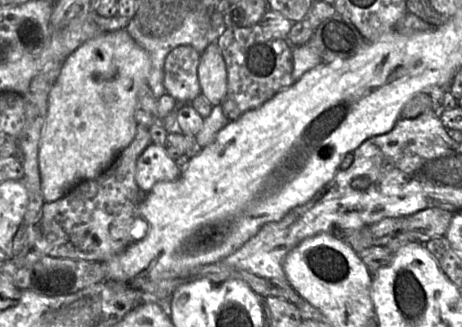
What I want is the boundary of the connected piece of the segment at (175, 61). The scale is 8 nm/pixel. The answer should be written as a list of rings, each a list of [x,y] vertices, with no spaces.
[[[190,45],[171,50],[164,62],[163,84],[166,93],[178,104],[191,103],[200,93],[198,66],[201,54]]]

